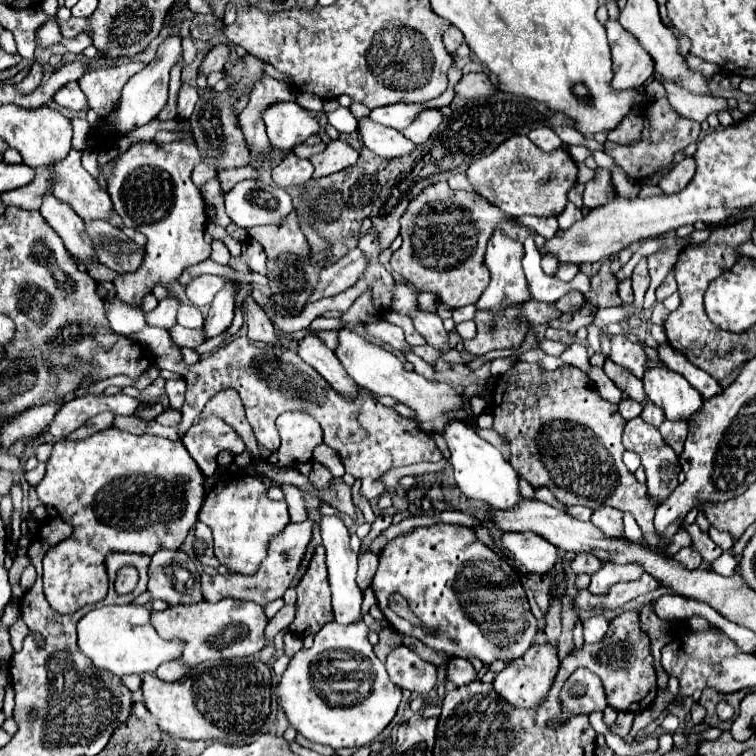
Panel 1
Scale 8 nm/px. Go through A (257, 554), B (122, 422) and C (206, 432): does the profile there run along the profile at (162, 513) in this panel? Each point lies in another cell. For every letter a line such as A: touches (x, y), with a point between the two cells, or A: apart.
A: touches (201, 507)
B: touches (126, 430)
C: touches (192, 458)

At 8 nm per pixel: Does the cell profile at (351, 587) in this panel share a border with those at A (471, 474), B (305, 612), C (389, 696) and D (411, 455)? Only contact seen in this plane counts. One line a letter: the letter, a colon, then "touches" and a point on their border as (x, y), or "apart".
A: apart
B: touches (328, 581)
C: touches (346, 624)
D: apart

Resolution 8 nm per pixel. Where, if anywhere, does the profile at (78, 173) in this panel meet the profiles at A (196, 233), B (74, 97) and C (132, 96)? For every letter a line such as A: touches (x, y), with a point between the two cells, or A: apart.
A: touches (114, 208)
B: apart
C: apart

